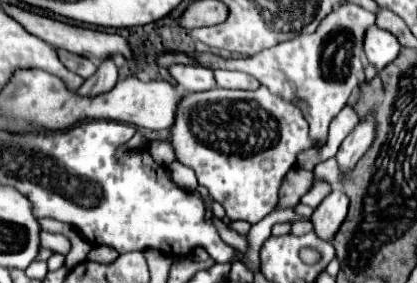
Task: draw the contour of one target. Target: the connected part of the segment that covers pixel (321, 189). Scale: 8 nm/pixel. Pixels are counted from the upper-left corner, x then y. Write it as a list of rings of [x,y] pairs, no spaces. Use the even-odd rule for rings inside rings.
[[[315,179],[313,187],[309,189],[307,195],[303,195],[301,203],[305,203],[305,205],[309,205],[309,207],[315,209],[315,207],[317,207],[329,193],[331,193],[331,185],[329,185],[327,181],[319,181],[319,179]]]

